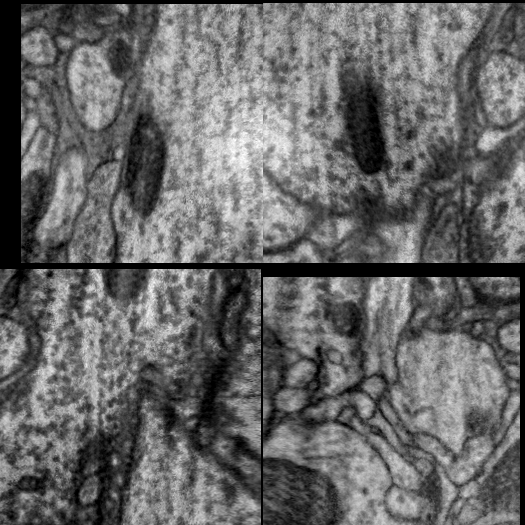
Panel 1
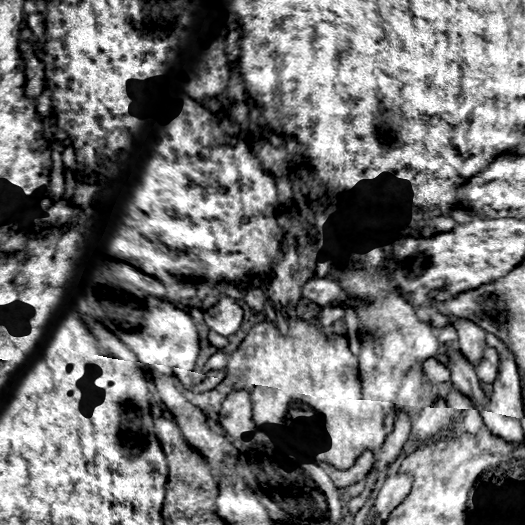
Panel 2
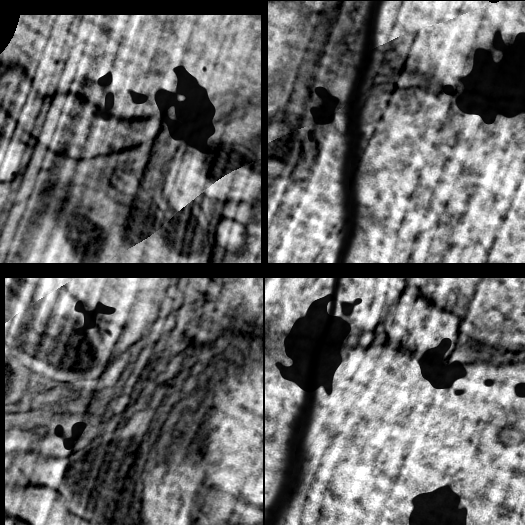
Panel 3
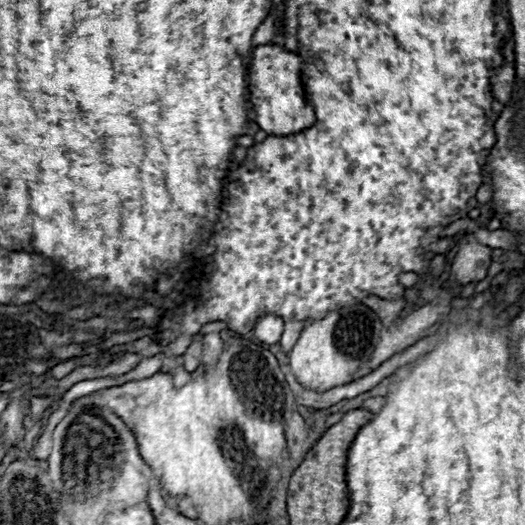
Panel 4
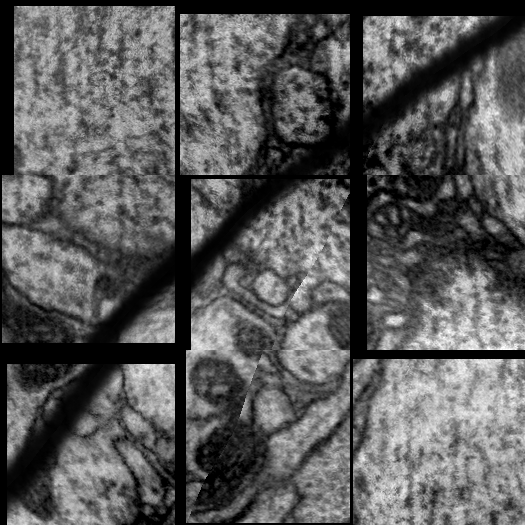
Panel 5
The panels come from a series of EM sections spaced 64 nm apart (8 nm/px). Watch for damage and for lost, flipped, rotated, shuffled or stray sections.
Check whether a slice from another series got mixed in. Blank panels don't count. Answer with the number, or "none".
none

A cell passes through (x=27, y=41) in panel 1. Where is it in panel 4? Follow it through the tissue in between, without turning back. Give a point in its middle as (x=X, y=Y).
(x=269, y=329)

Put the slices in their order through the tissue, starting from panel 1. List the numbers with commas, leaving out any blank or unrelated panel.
1, 2, 5, 3, 4

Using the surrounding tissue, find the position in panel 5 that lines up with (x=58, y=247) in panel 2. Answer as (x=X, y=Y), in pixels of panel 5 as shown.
(x=461, y=246)

